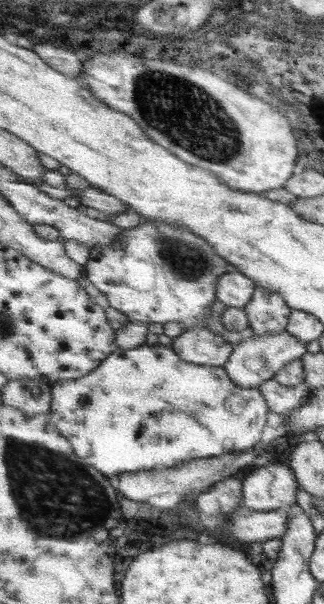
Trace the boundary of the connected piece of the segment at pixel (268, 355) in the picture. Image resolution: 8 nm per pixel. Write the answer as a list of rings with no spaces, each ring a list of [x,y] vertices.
[[[288,328],[282,334],[270,334],[270,336],[252,332],[240,344],[236,344],[232,360],[224,368],[228,370],[230,378],[236,384],[240,384],[244,388],[260,388],[262,382],[276,378],[276,374],[280,370],[284,370],[290,362],[304,358],[306,354],[308,354],[308,342],[298,340],[298,336],[294,336]]]

